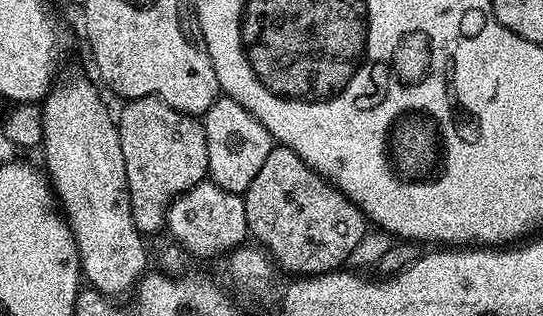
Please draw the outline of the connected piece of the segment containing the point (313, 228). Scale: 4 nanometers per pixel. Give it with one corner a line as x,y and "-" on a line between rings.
281,144
271,148
265,164
261,166
261,171
257,171
253,183
249,183
242,199
248,234
260,241
256,242
266,250
278,268
280,265
285,272
291,273
287,275
318,275
342,270
346,266
343,264
354,255
355,248
362,243
369,230
369,222
363,212
336,185
313,171
294,151

